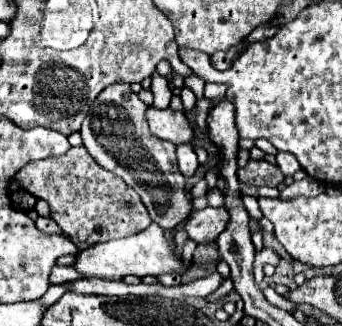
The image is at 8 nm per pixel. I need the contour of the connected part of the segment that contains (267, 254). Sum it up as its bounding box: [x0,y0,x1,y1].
[254,248,280,284]

